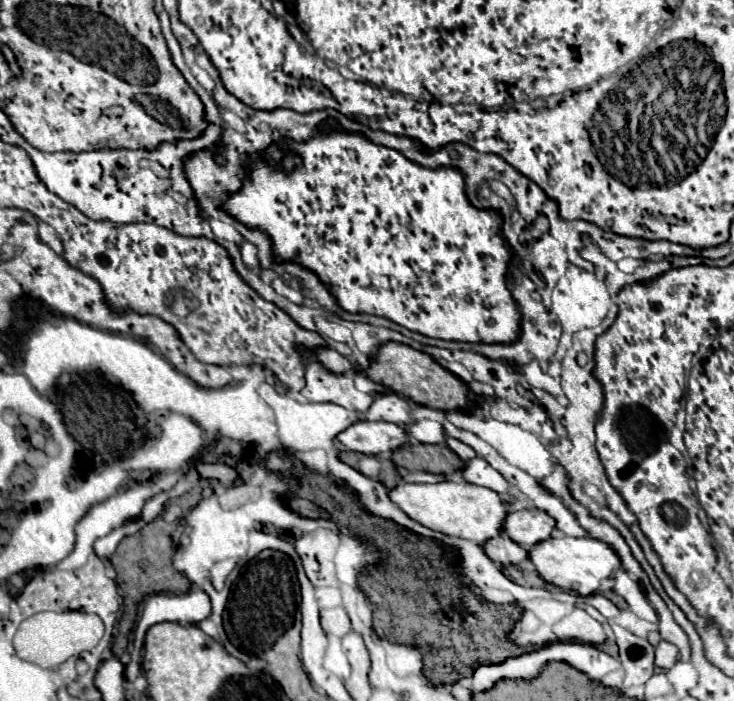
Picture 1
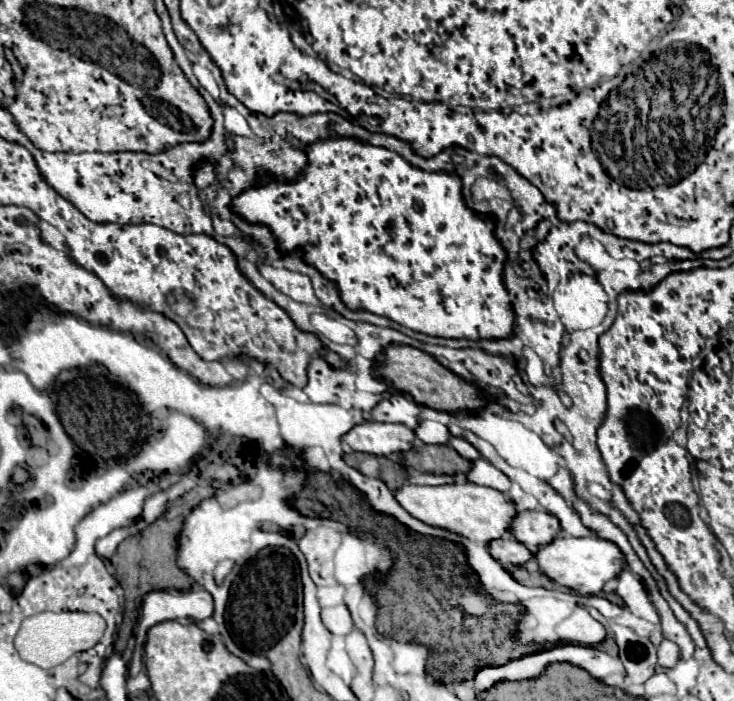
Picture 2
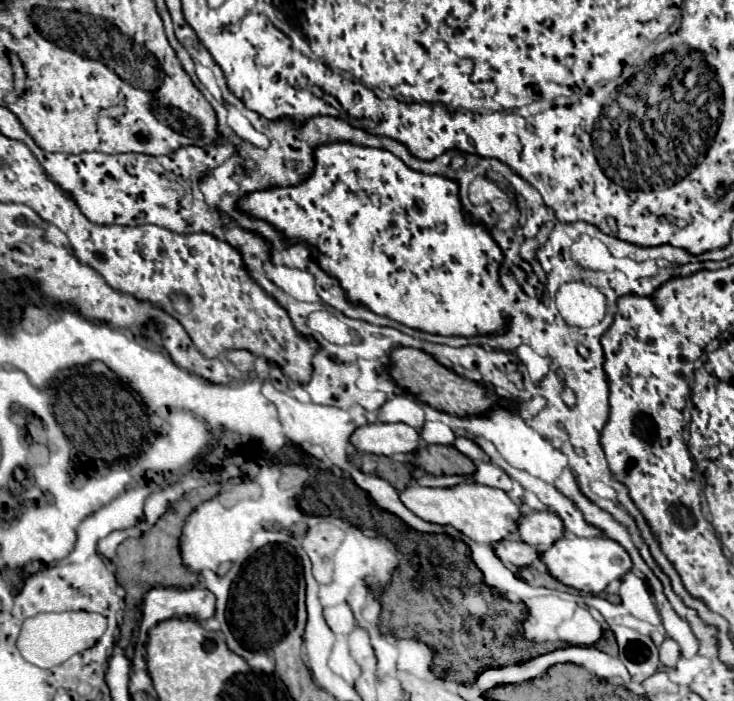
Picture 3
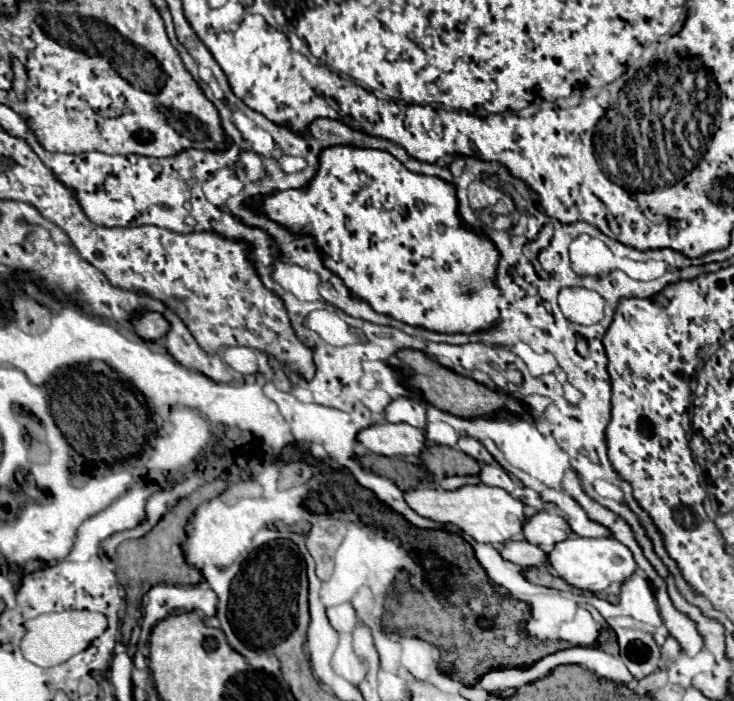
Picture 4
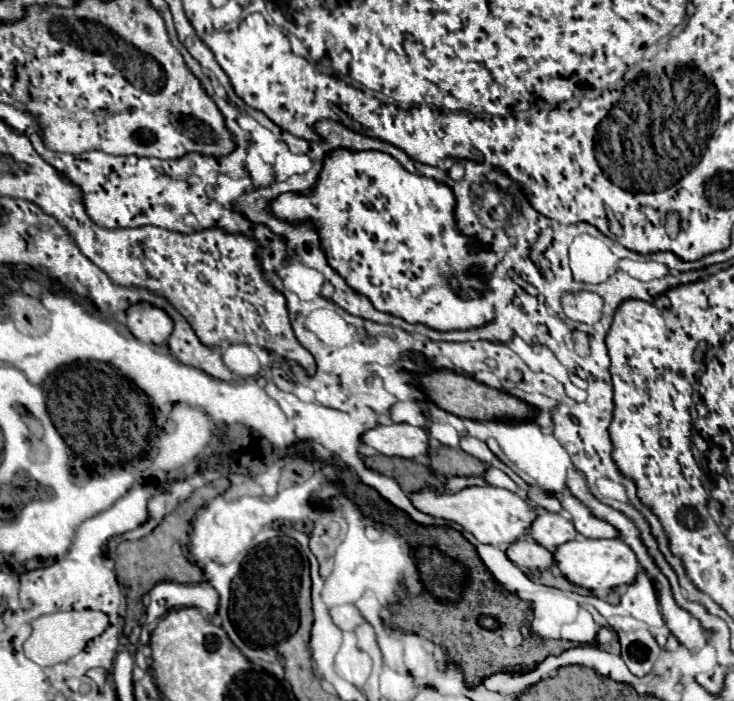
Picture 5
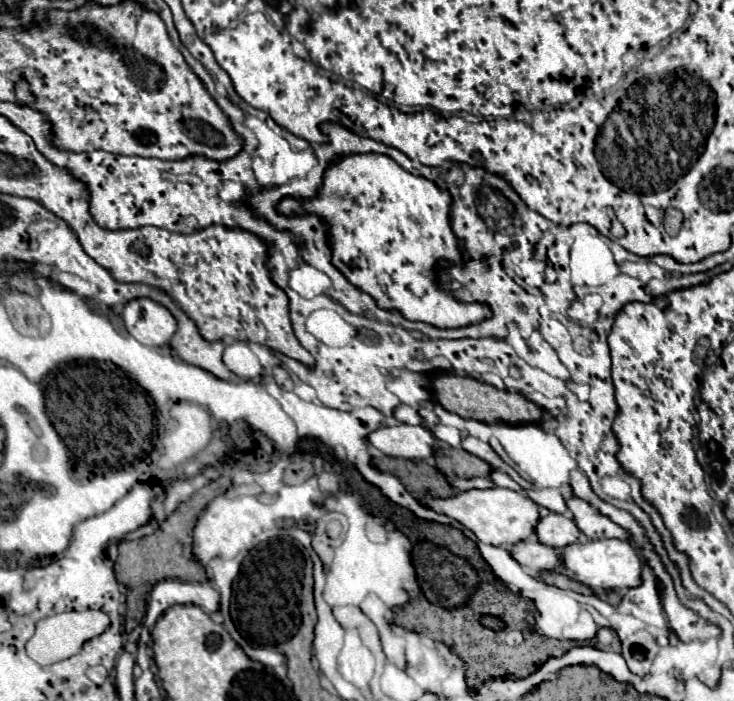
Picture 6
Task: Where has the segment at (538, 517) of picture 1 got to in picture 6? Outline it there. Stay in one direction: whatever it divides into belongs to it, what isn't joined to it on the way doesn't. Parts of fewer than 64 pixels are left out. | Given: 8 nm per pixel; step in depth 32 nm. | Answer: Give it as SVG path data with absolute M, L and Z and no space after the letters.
M546 514L540 518L536 526L536 536L542 544L552 546L556 550L566 548L568 544L578 542L580 538L580 528L576 528L576 522L564 514Z

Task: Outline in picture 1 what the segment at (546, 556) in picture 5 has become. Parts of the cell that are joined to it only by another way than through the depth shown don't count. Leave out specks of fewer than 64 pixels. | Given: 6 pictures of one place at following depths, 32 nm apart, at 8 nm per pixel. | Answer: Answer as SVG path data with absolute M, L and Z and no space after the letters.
M496 536L496 538L488 540L484 544L484 550L494 562L498 562L502 566L520 564L520 562L528 560L528 550L524 550L520 544L516 544L508 536Z

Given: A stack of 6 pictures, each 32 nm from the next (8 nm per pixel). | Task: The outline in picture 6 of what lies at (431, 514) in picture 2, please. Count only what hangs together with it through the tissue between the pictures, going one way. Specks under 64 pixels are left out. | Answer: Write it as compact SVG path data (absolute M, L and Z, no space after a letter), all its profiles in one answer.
M506 488L470 490L470 492L460 492L458 496L452 496L452 498L420 496L420 502L424 502L426 506L434 508L436 512L448 514L450 518L464 524L468 530L472 530L476 534L476 538L480 542L500 546L506 550L510 550L520 540L534 536L536 524L540 520L540 506L532 498L528 498L520 492L514 492L514 490L506 490Z

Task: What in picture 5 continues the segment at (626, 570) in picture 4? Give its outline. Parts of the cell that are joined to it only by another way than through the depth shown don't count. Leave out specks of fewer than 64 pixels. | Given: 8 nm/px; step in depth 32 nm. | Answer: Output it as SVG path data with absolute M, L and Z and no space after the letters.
M576 538L572 542L566 542L556 548L554 552L556 566L560 572L572 580L578 586L584 586L592 592L596 590L610 590L614 586L628 586L634 584L636 574L640 570L640 564L636 560L636 554L628 544L624 544L618 538L612 540L590 540L590 538Z

